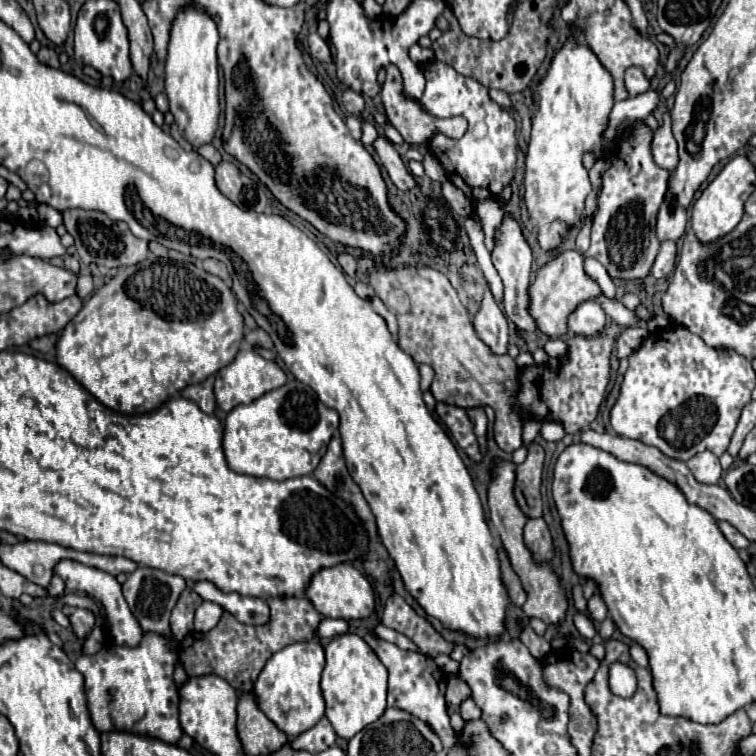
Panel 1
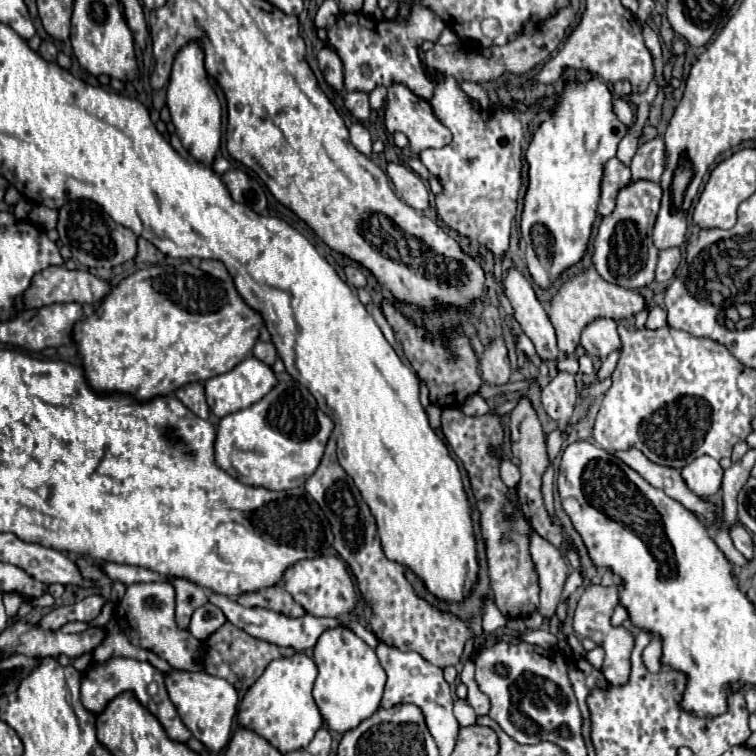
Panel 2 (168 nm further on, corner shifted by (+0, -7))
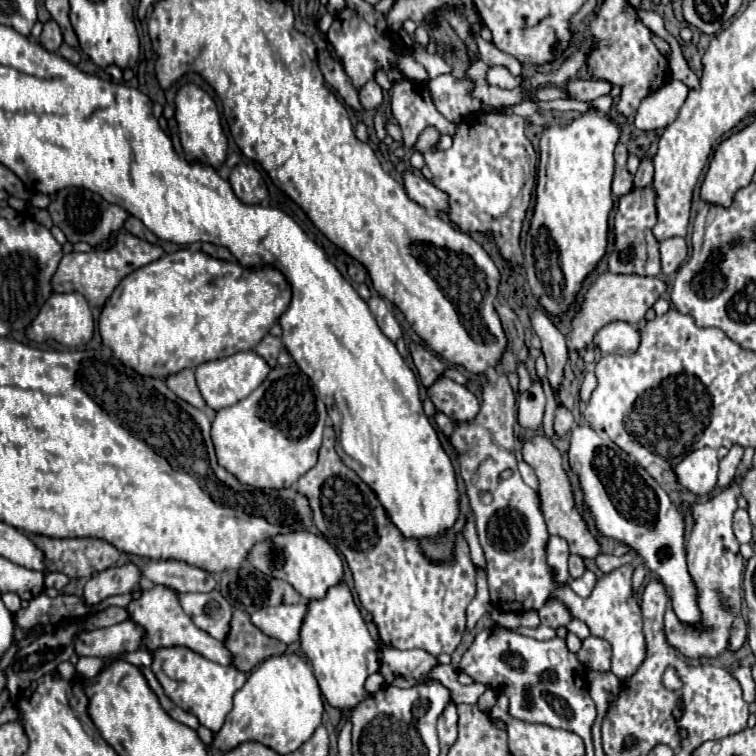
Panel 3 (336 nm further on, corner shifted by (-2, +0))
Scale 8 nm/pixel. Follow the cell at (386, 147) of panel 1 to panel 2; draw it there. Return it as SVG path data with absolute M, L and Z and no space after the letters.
M390 163L386 173L392 179L396 193L400 195L400 199L404 203L408 203L410 207L414 207L420 213L428 209L428 187L412 169L398 165L398 163Z

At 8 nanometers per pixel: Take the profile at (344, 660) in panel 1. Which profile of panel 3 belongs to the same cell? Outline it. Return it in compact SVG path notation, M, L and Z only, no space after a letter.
M344 582L328 590L326 598L308 604L308 614L300 630L300 642L314 668L318 686L330 706L350 710L370 696L364 688L364 682L370 674L380 670L380 650L372 640L366 622L362 620L360 610Z

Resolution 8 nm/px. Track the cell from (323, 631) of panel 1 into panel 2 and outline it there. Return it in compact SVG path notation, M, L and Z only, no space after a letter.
M218 593L210 595L210 601L212 601L214 605L218 605L218 607L224 611L226 619L228 619L232 625L240 627L242 631L246 631L248 635L252 635L252 637L256 637L256 639L262 639L262 641L274 643L274 645L278 645L278 647L292 647L294 651L306 651L306 649L312 649L314 643L318 641L318 637L322 635L322 631L326 631L328 627L336 627L336 625L346 625L346 627L350 627L350 629L352 629L360 639L364 639L370 647L376 647L376 645L378 645L378 639L374 637L372 631L368 631L368 629L362 627L360 623L350 621L350 619L346 619L346 617L338 621L338 619L314 617L314 615L308 615L308 613L306 613L304 617L294 619L294 617L286 617L286 615L282 615L282 613L274 613L274 611L270 611L270 609L262 609L262 607L242 607L242 605L238 605L236 601L232 601L232 599L224 597L224 595L218 595Z

